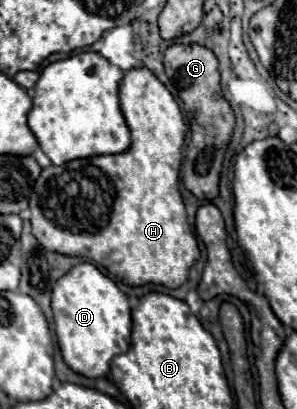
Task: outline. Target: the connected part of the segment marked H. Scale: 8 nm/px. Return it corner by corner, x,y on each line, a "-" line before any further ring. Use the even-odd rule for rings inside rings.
148,67
124,71
118,97
124,119
132,133
130,149
118,155
74,159
60,167
50,165
42,169
42,175
38,177
30,197
32,233
44,249
64,255
80,255
88,261
94,261
126,285
152,283
176,289
188,279
188,269
200,257
198,243
188,227
184,203
178,191
186,123
170,91

